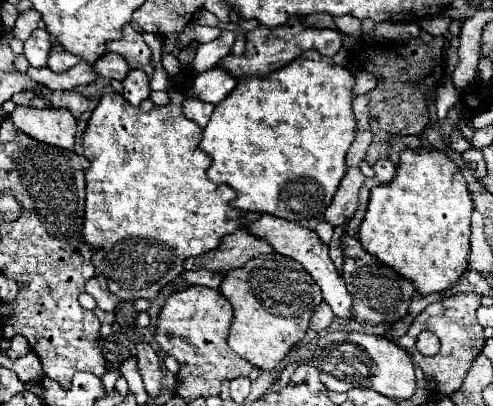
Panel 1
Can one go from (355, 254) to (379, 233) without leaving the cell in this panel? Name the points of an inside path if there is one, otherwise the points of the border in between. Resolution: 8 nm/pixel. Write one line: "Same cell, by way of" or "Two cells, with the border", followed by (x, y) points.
Two cells, with the border (358, 236), (363, 249), (377, 257), (379, 261), (390, 265), (402, 276), (406, 276), (407, 279), (413, 281), (416, 285), (416, 292)

